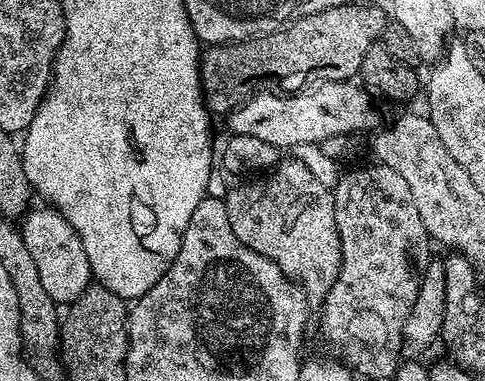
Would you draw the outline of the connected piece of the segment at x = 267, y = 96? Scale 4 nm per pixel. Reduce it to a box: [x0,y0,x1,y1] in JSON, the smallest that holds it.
[228,79,379,149]

